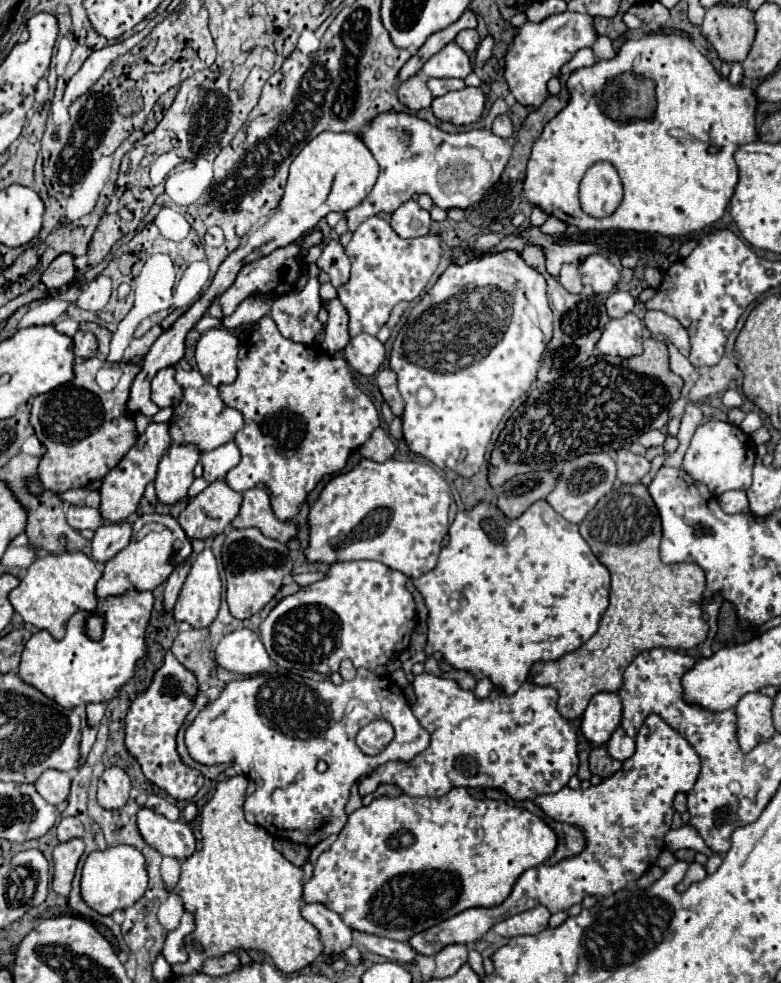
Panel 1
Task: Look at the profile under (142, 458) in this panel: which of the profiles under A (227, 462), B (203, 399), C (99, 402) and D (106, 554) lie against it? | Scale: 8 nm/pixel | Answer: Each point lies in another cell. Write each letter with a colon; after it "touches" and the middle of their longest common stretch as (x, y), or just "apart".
A: apart
B: touches (169, 432)
C: touches (121, 459)
D: touches (115, 522)

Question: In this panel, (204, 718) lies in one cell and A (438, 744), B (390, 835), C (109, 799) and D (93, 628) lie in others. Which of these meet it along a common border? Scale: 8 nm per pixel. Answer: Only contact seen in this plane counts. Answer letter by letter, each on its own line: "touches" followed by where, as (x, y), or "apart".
A: touches (411, 759)
B: touches (344, 826)
C: apart
D: apart

